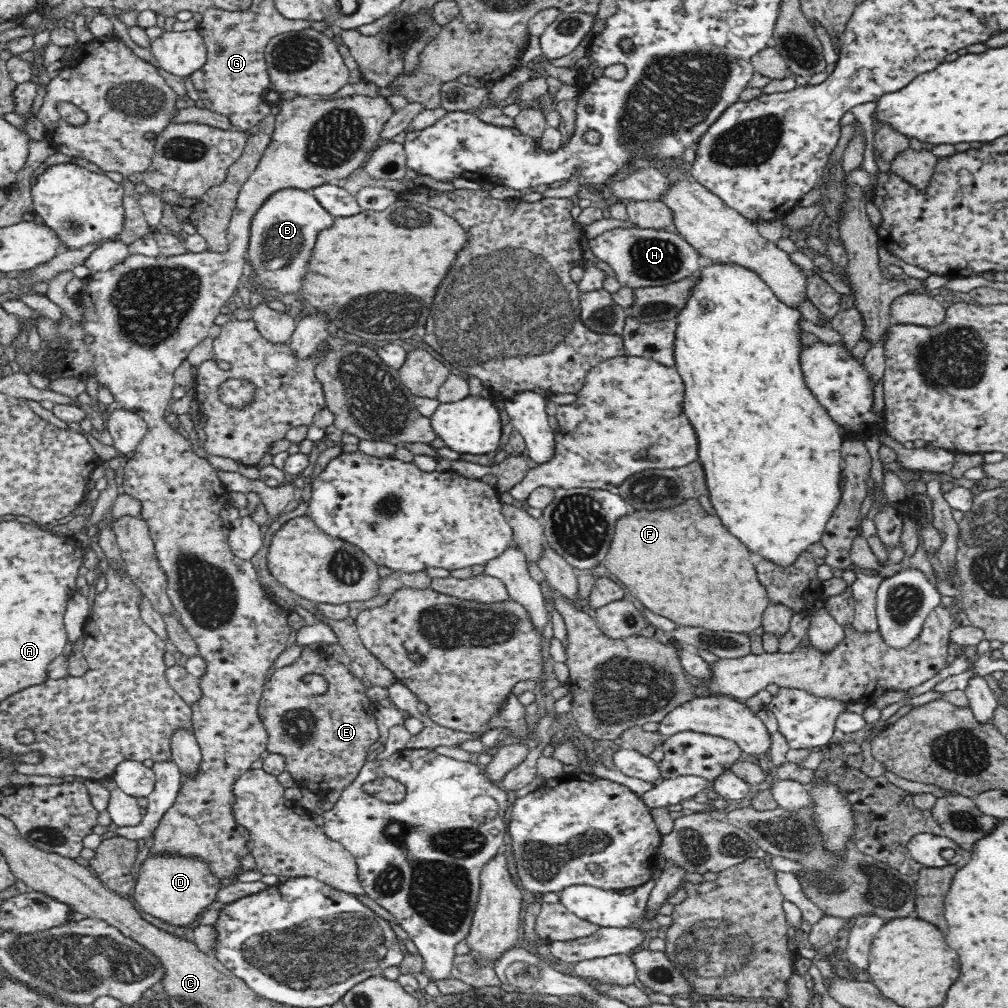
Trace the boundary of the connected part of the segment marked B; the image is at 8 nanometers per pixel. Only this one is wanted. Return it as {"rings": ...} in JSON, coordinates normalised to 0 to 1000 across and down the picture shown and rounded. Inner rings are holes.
{"rings":[[[285,187],[269,192],[260,201],[260,204],[255,208],[249,220],[247,245],[244,252],[244,257],[249,260],[247,277],[250,276],[250,272],[254,272],[254,280],[262,285],[277,288],[282,292],[296,292],[305,270],[305,266],[302,264],[304,263],[304,258],[308,256],[310,244],[313,240],[313,234],[321,226],[329,224],[329,220],[330,214],[317,203],[313,196],[312,196],[312,193],[307,189]]]}

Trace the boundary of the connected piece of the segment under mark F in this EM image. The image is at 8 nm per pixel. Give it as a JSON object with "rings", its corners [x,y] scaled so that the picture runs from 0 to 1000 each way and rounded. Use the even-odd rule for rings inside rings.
{"rings":[[[683,496],[675,504],[651,508],[629,508],[610,522],[611,530],[603,546],[599,560],[623,587],[640,603],[677,621],[694,621],[708,627],[744,629],[756,621],[756,607],[765,599],[761,585],[752,577],[748,560],[744,558],[744,546],[732,538],[714,518],[704,512],[690,496]]]}

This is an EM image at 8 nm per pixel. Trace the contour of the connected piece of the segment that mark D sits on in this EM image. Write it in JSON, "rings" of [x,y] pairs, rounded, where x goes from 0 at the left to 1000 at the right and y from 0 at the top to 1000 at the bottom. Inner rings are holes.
{"rings":[[[147,847],[133,872],[134,881],[129,891],[138,903],[150,907],[163,915],[175,919],[193,918],[193,914],[203,905],[204,899],[214,894],[216,883],[224,876],[212,867],[207,855],[197,849],[180,849],[180,847]]]}

